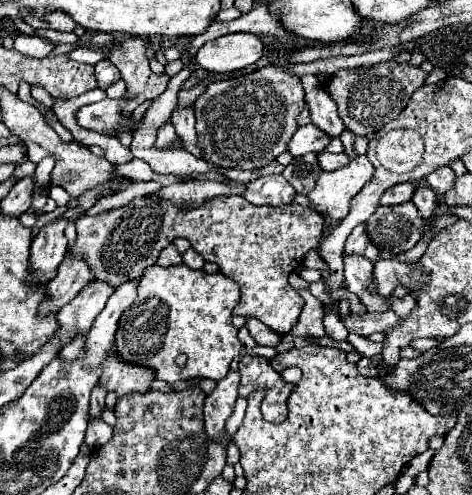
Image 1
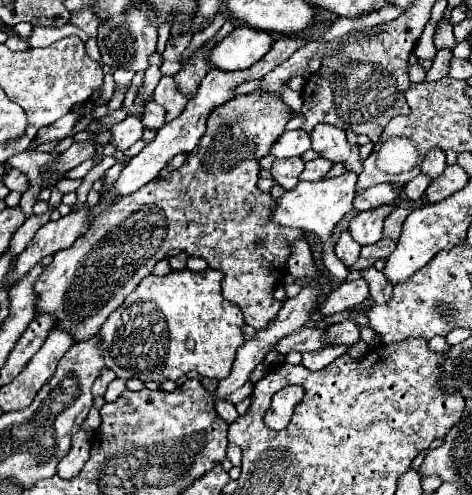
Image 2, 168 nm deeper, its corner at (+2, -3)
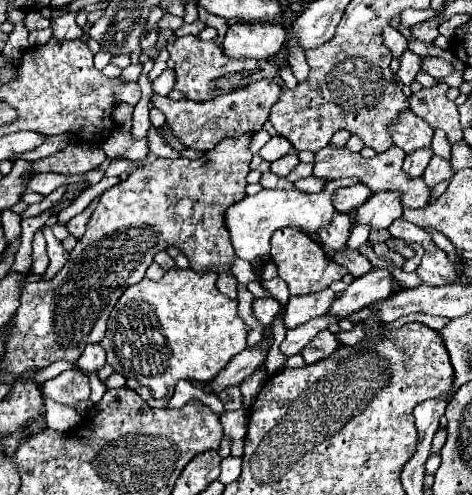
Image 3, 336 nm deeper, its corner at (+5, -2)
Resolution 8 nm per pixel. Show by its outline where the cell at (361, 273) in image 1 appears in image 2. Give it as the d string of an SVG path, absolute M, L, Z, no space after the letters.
M345 230L345 234L341 234L337 246L335 246L335 254L337 258L347 266L351 268L357 260L359 260L359 252L361 252L361 246L357 246L357 242L353 242L353 238L349 238L349 232Z

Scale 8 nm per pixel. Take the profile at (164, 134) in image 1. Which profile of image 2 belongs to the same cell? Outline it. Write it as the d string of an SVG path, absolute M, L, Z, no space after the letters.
M149 102L143 112L143 126L147 130L159 130L161 126L165 126L165 108L155 102Z

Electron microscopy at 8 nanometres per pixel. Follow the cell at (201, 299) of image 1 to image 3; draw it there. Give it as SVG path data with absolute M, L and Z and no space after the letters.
M170 269L160 281L144 277L140 283L128 287L114 313L110 313L106 337L102 347L106 349L106 361L116 373L134 377L140 385L148 387L154 399L170 399L178 381L210 381L226 363L240 351L246 349L246 337L250 327L238 315L238 299L230 299L216 289L214 273L194 273L192 269Z

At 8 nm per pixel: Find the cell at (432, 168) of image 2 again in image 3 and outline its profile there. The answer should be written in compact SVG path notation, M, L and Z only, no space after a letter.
M410 109L402 111L388 127L394 145L402 147L404 153L412 153L414 149L430 147L432 143L432 127L422 121L422 117L410 113Z

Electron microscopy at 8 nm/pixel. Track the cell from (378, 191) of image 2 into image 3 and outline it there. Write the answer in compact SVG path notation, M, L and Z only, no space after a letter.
M362 183L352 185L352 187L340 187L340 189L336 189L336 193L332 197L334 209L340 213L350 213L352 209L360 207L370 197L370 193L372 191L366 189L366 185L362 185Z

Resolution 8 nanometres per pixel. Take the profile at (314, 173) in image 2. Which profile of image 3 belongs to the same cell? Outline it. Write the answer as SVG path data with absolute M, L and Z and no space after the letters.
M298 163L298 165L288 173L288 177L286 177L286 179L294 183L294 181L298 181L298 179L310 177L310 175L312 175L312 167L314 167L312 163Z

